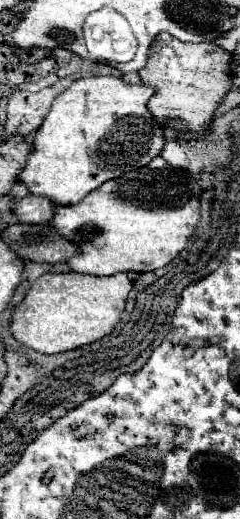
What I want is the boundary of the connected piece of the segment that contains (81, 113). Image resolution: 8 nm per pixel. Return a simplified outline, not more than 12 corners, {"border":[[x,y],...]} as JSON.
{"border":[[75,80],[19,180],[57,204],[165,146],[151,86]]}

